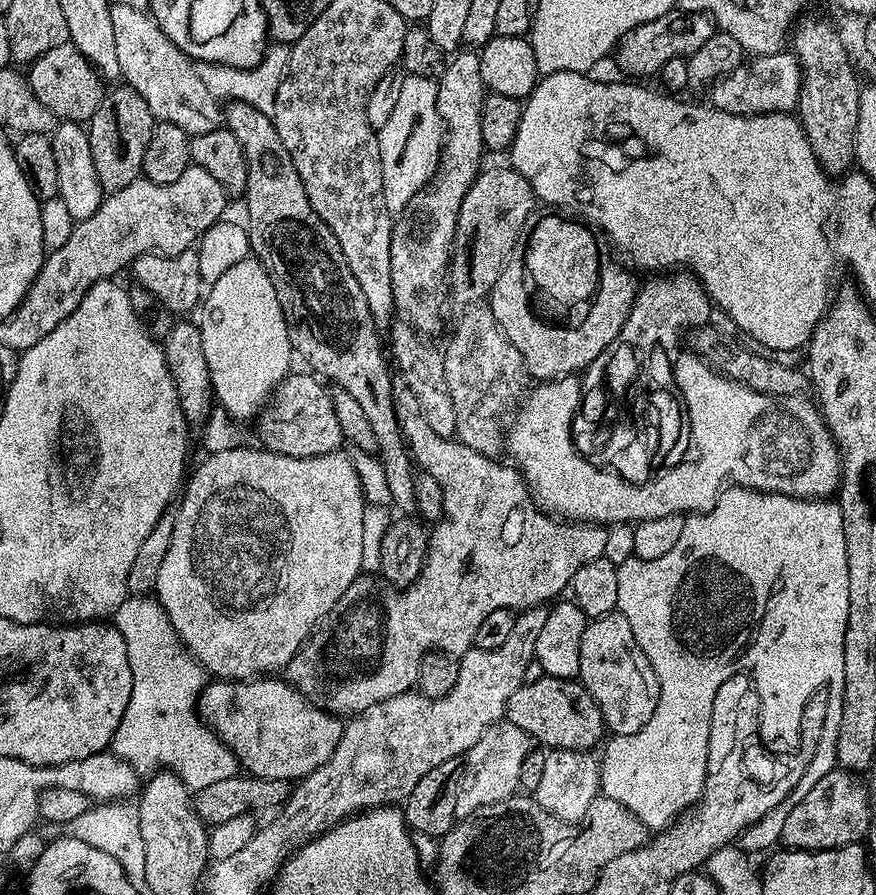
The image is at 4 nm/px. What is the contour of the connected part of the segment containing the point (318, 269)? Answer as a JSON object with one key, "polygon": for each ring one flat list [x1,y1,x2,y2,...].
{"polygon":[[241,100,231,101,226,108,226,126,234,134,234,138,238,138,238,142,244,151,246,158,246,197,248,196,248,220,246,219,246,227,248,230,248,247,251,255,259,260,260,265,264,267,264,275,270,278,272,283,272,291,278,294,278,302,280,303,280,311,286,318,288,323,288,342,289,345,309,364,311,371,317,377,323,378,325,381,333,380,336,388,346,390,346,394,350,394,350,398,354,398,354,402,358,402,358,406,362,406,362,411,366,413,366,418,370,418,370,426,374,430,374,438,378,438,377,451,380,461,384,464,386,470,386,482,390,485,390,494,392,495,392,504,400,507,404,514,412,514,416,512,416,495,414,494,414,486,416,485,417,473,412,472,414,469,414,461,410,455,408,443,404,441,404,435,400,433,398,426,398,418,394,414,394,402,392,401,392,381,394,372,388,369,390,365,389,357,386,355,386,344,380,336,381,329,377,328,374,318,370,314,370,306,366,302,366,294,362,294,362,286,358,286,358,281,354,278,354,274,350,272,350,266,347,265,346,257,342,252,342,248,338,244,338,238,331,232,326,222,322,220,311,208,310,198,306,194,306,186,303,185,302,179,298,176,298,170,295,169,294,161,290,158,289,151,286,150,285,143,278,136,278,130,275,129,275,122,271,115,262,110,258,110,254,106,250,106]]}

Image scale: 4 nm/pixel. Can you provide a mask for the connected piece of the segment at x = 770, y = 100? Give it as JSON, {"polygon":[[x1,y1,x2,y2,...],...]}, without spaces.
{"polygon":[[795,52,752,56,711,85,711,107,739,116,761,116,771,112,791,113,800,102,800,63]]}

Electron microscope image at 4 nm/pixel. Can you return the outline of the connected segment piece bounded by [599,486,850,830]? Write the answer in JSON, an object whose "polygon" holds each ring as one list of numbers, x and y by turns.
{"polygon":[[729,486,721,492,720,497,716,499,716,505,709,512,698,512,685,519,682,538,678,538,676,545,667,554,662,554,662,558,653,560,633,558,619,564,616,607,620,615,626,618,626,622,630,622,630,630,634,630,634,638,638,638,642,654,650,658,650,666,654,666,660,693,658,706,654,706,654,714,650,722,642,726,642,730,625,736,613,735,612,741,609,739,603,745,604,756,599,757,600,790,603,795,614,798,614,802,626,806,626,810,634,813,644,823,645,828,663,830,676,817,688,811,699,800,704,789,704,779,708,773,710,714,714,710,714,694,718,694,718,686,722,686,726,678,730,678,736,672,751,675,756,692,760,695,763,743,781,744,784,748,792,748,796,744,796,731,806,720,803,702,808,700,809,693,812,693,818,684,824,683,826,678,834,678,837,686,843,685,846,618,850,614,850,570,846,570,846,534,842,526,842,510,839,503,832,498,799,500,796,496,783,496,777,492,758,492,754,488]]}

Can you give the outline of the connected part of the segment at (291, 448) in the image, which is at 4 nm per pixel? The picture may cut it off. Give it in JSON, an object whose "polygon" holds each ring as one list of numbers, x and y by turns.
{"polygon":[[307,375,286,376,276,385,270,403,259,413,259,443,267,451,283,456,321,456,337,451,345,443,338,414,334,412,332,392,324,389,325,385,315,375]]}

